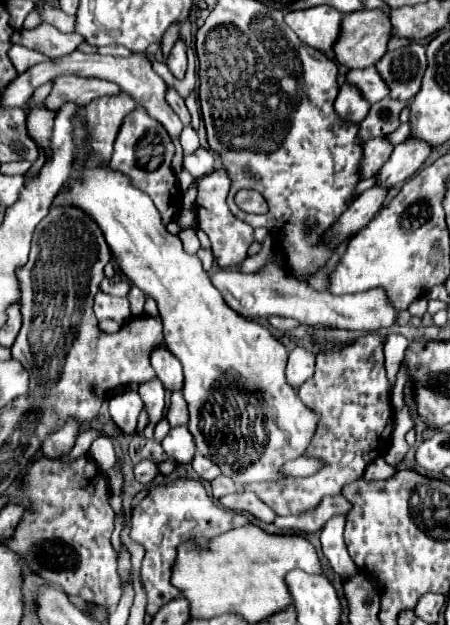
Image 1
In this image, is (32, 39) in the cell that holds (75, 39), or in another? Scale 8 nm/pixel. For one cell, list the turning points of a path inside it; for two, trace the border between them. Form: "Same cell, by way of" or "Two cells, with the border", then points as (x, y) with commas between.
Same cell, by way of (54, 36)

